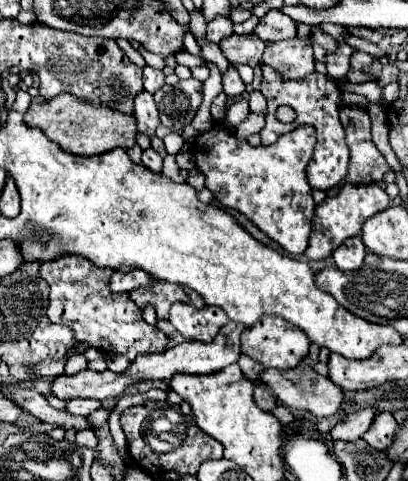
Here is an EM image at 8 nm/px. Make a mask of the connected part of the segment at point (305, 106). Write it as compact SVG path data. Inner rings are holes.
M262 64L262 74L264 74L264 80L262 80L262 94L266 96L268 100L268 112L266 112L266 126L260 130L260 140L264 146L270 146L272 142L276 142L284 132L290 130L290 126L294 128L296 124L310 124L316 128L316 134L318 134L318 142L316 142L316 152L308 164L308 182L312 186L312 190L330 190L332 186L340 184L346 176L346 170L348 170L348 160L350 160L350 150L348 150L348 144L346 144L346 138L344 138L344 130L342 130L342 124L340 124L340 90L336 88L334 80L330 76L324 76L324 74L310 74L308 78L302 78L302 80L284 80L282 82L282 76L276 74L270 66L264 66ZM278 106L290 106L294 112L296 112L296 120L290 122L290 124L282 124L278 118L276 118L276 108Z

